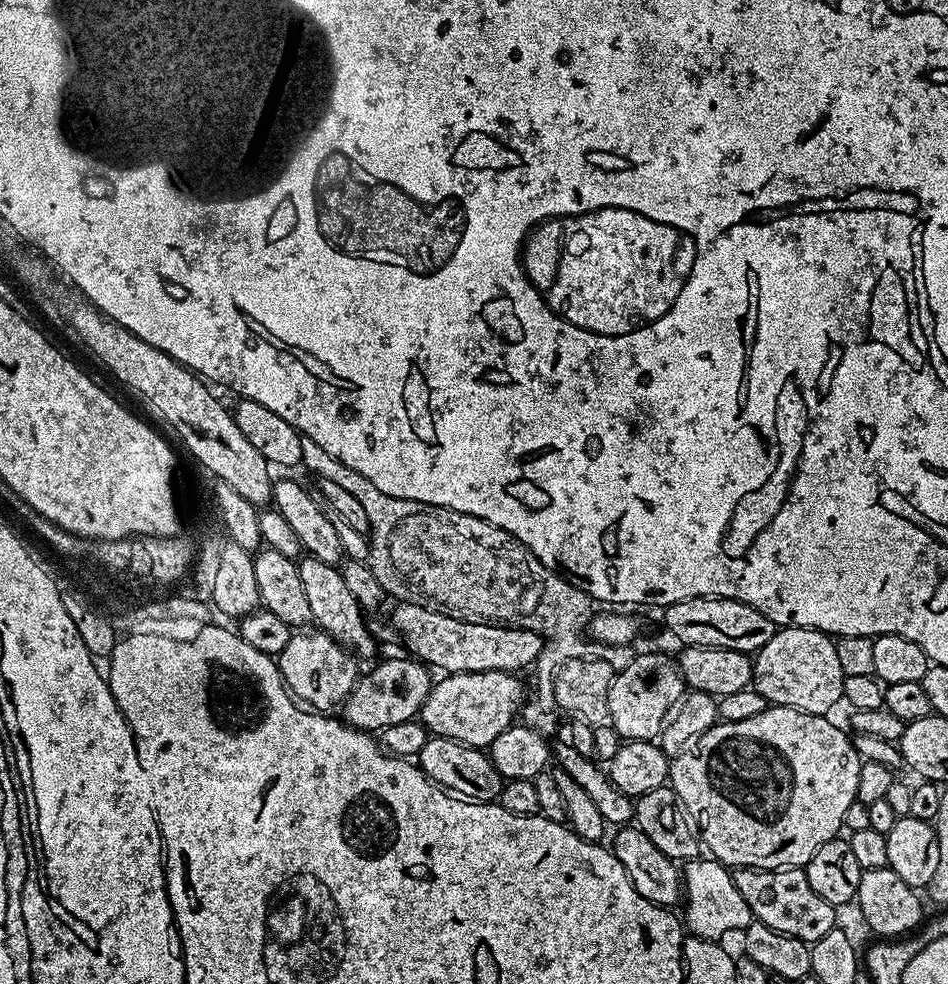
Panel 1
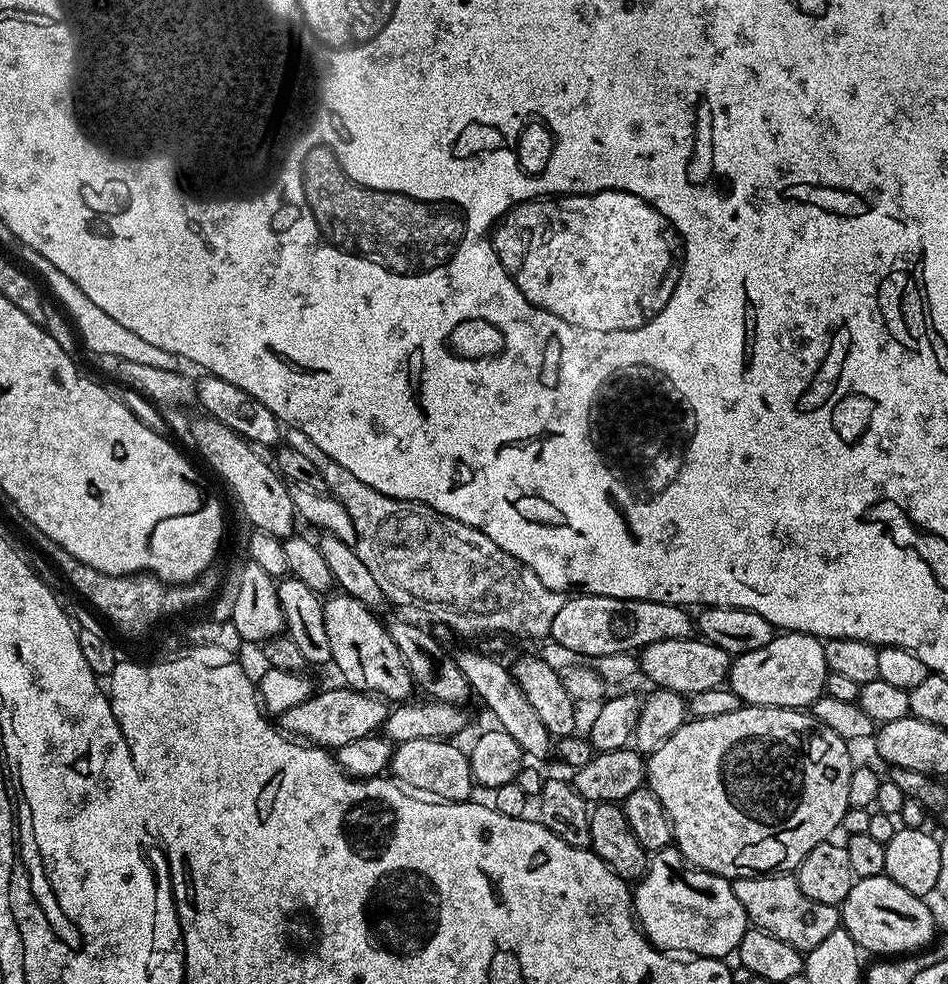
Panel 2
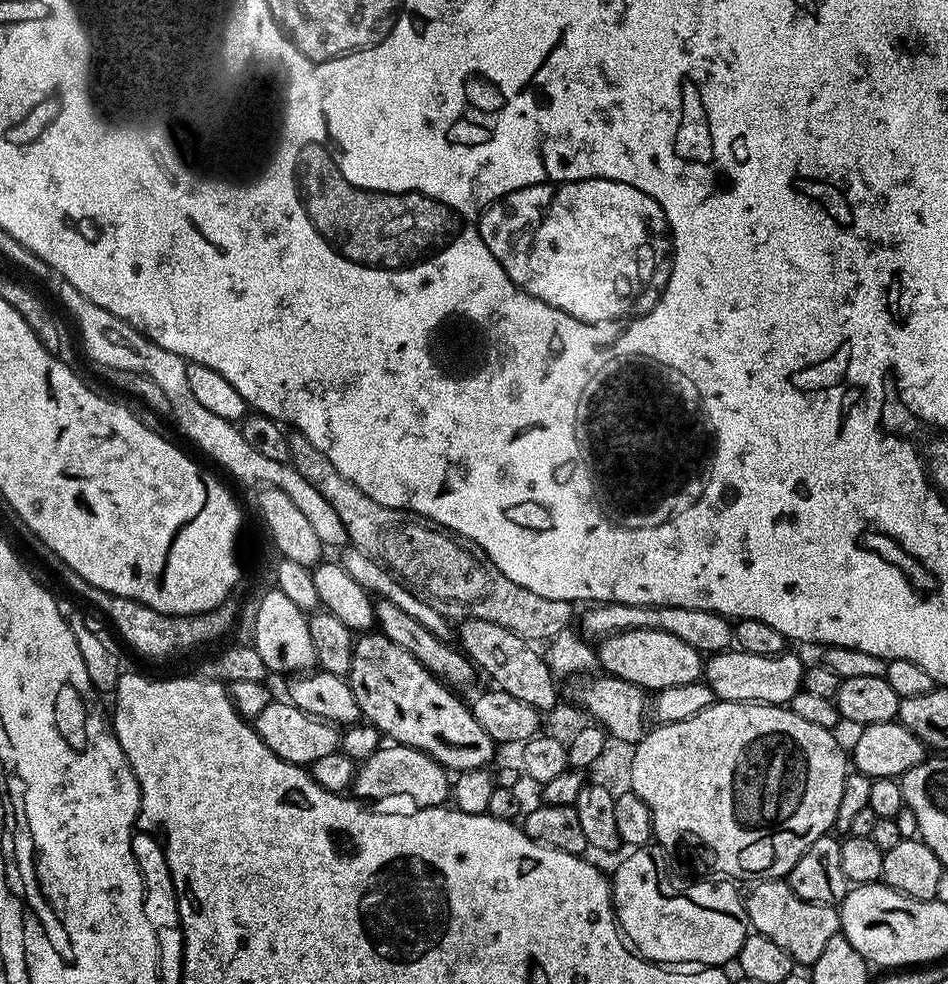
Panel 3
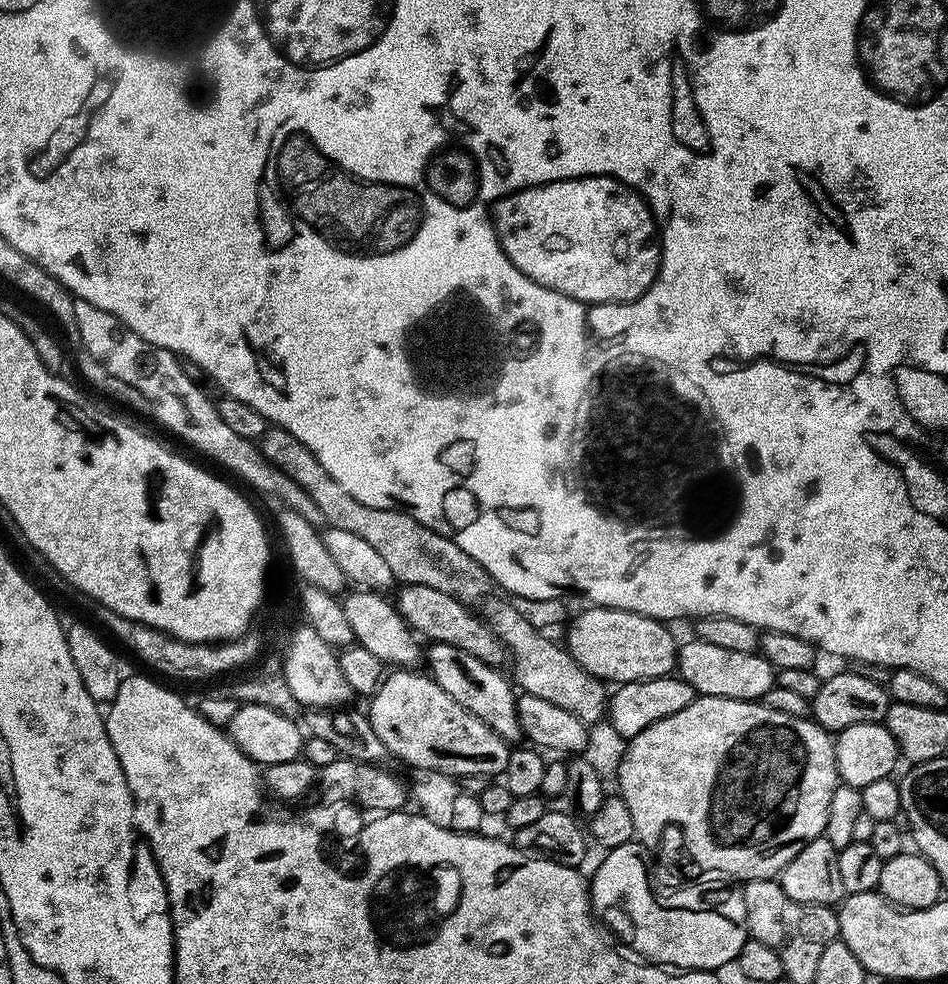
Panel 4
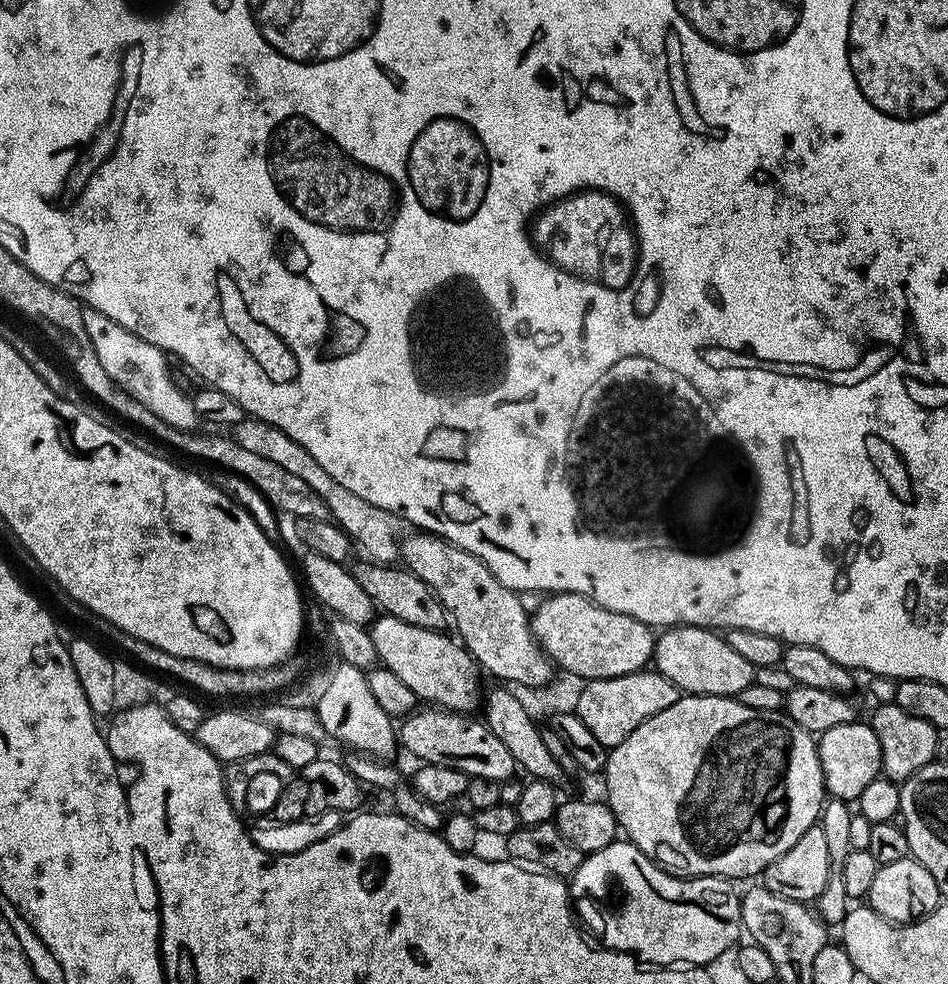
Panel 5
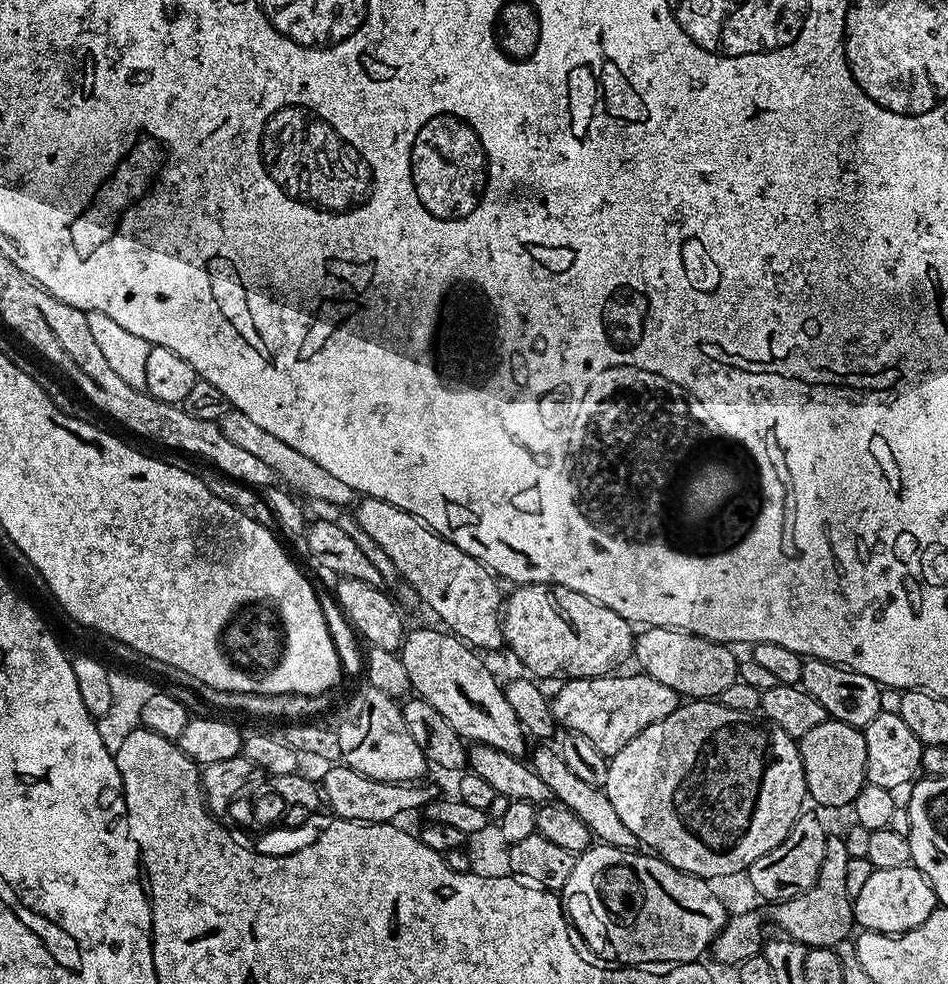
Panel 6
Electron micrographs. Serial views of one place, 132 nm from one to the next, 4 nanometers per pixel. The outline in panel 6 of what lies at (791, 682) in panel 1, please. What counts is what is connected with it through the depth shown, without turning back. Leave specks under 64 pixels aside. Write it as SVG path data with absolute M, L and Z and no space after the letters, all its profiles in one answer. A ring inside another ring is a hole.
M645 627L641 632L644 633L641 636L639 633L634 640L634 660L640 663L639 671L654 678L654 682L662 682L662 686L670 686L670 690L677 692L681 698L718 698L726 686L738 679L738 656L727 644L692 632L679 632L676 628Z

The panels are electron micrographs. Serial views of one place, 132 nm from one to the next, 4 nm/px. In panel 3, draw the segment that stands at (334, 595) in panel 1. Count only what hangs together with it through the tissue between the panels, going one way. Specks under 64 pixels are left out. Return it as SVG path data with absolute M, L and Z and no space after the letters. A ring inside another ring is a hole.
M379 631L355 637L346 679L358 698L361 717L373 724L381 737L422 750L456 774L491 765L498 745L478 726L471 707L465 701L463 704L443 679L426 671L402 646L394 646Z

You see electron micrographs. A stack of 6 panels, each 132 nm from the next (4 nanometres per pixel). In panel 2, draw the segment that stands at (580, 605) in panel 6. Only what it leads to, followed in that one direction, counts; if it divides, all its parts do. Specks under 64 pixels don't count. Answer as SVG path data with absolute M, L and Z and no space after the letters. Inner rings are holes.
M663 640L639 649L638 668L649 680L649 685L681 694L691 694L702 690L714 690L727 681L728 667L733 657L726 650L714 646L709 640Z

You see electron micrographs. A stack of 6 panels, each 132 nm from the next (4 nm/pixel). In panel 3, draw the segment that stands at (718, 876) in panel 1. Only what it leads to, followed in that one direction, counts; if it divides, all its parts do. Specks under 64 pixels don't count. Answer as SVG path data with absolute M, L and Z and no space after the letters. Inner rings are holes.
M645 846L642 848L631 849L627 853L629 856L621 862L616 868L616 873L611 873L610 883L612 885L612 906L616 909L616 919L618 921L619 929L632 939L631 947L643 959L662 966L672 966L670 964L692 964L691 966L724 966L724 963L735 961L736 956L740 952L740 947L745 938L748 937L750 925L748 923L748 916L744 913L744 901L742 899L742 892L739 892L737 885L728 878L700 878L704 880L696 880L693 884L675 884L672 881L672 876L668 873L668 864L664 861L666 856L665 849L659 846Z

